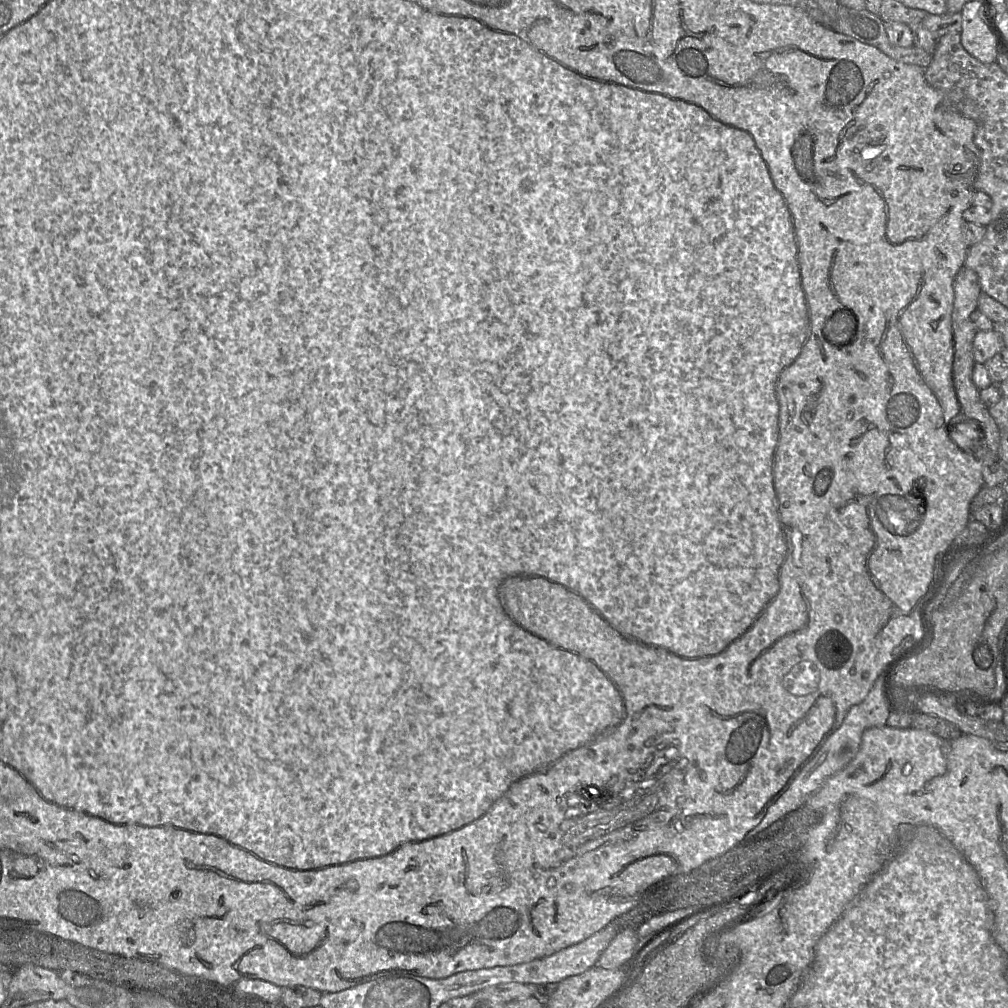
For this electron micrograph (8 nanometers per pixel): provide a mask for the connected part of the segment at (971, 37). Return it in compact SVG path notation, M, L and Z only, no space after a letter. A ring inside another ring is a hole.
M969 1L961 10L961 44L974 58L984 64L996 62L998 48L995 37L983 17L981 1Z

